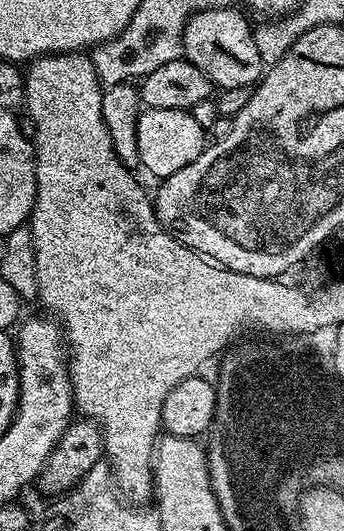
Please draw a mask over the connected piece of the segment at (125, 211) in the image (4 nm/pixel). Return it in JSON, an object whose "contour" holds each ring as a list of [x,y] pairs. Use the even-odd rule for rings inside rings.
{"contour":[[[84,51],[79,52],[58,52],[56,54],[50,54],[47,56],[38,56],[36,60],[32,61],[24,69],[23,72],[23,83],[25,85],[25,98],[23,101],[24,111],[29,111],[29,120],[33,123],[33,132],[31,131],[31,139],[33,141],[33,155],[37,157],[35,162],[35,182],[37,183],[37,193],[35,194],[35,202],[33,203],[33,214],[27,221],[27,227],[31,238],[33,239],[33,245],[35,246],[35,274],[37,275],[37,300],[39,304],[42,304],[46,308],[44,311],[48,313],[50,317],[56,319],[64,339],[67,341],[67,367],[69,369],[69,381],[73,387],[73,402],[76,411],[80,413],[82,417],[90,420],[96,420],[97,425],[101,428],[101,437],[105,443],[105,451],[103,453],[104,459],[107,461],[111,469],[111,479],[115,485],[116,491],[120,493],[126,501],[132,502],[134,505],[141,506],[145,499],[154,495],[153,490],[153,453],[156,449],[157,442],[159,439],[159,433],[162,431],[163,425],[161,423],[161,411],[163,410],[163,402],[167,398],[167,394],[171,394],[171,390],[175,390],[175,386],[179,386],[179,382],[183,382],[188,376],[200,373],[203,365],[207,362],[206,356],[209,356],[209,352],[213,352],[213,348],[221,348],[221,344],[225,344],[225,340],[229,340],[229,336],[233,336],[233,332],[237,332],[237,328],[241,328],[241,324],[265,324],[265,328],[273,328],[273,324],[281,324],[281,320],[275,320],[273,318],[273,296],[293,296],[295,294],[295,286],[292,283],[284,284],[286,281],[281,278],[270,278],[268,276],[248,276],[247,274],[239,274],[235,270],[227,270],[222,268],[219,264],[214,264],[213,261],[205,259],[200,256],[197,252],[182,244],[180,240],[171,232],[165,231],[157,220],[157,216],[153,213],[153,201],[150,193],[145,193],[141,189],[141,184],[136,180],[134,173],[127,166],[123,166],[123,162],[115,154],[115,146],[111,146],[111,134],[107,134],[107,126],[103,122],[103,102],[101,101],[101,93],[103,91],[103,85],[100,78],[95,74],[95,66],[93,65],[92,59]],[[141,282],[155,282],[155,290],[165,290],[165,296],[141,296]]]}

